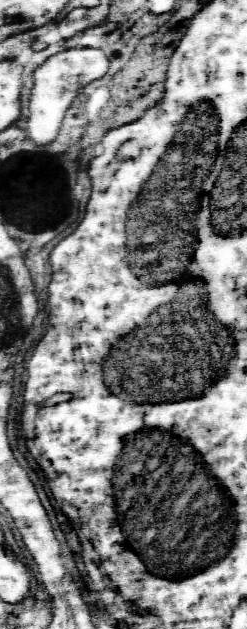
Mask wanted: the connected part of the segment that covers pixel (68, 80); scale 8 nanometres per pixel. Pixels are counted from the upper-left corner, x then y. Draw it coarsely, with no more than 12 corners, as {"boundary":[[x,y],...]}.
{"boundary":[[64,50],[34,72],[26,132],[50,144],[78,90],[108,70],[97,52]]}

